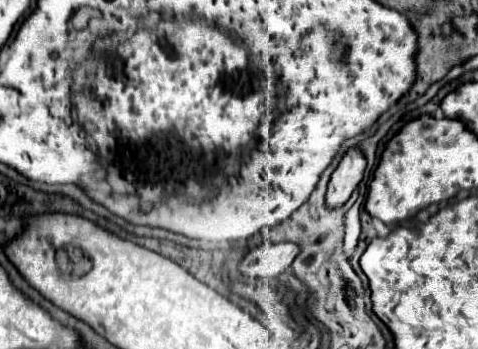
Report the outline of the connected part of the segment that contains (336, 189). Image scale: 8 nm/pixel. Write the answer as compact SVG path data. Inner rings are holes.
M350 150L342 158L340 166L334 170L334 174L328 182L328 192L326 192L328 208L340 208L348 202L348 198L356 190L358 182L362 180L364 168L366 168L366 158L362 156L360 150Z

